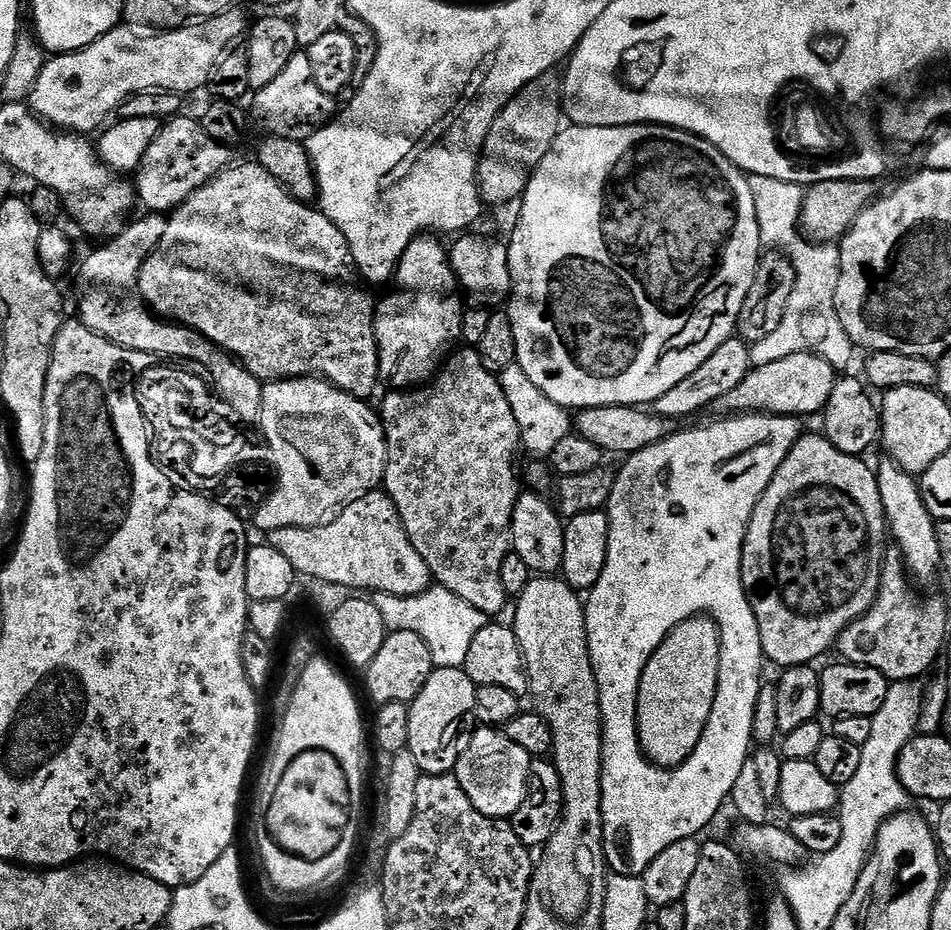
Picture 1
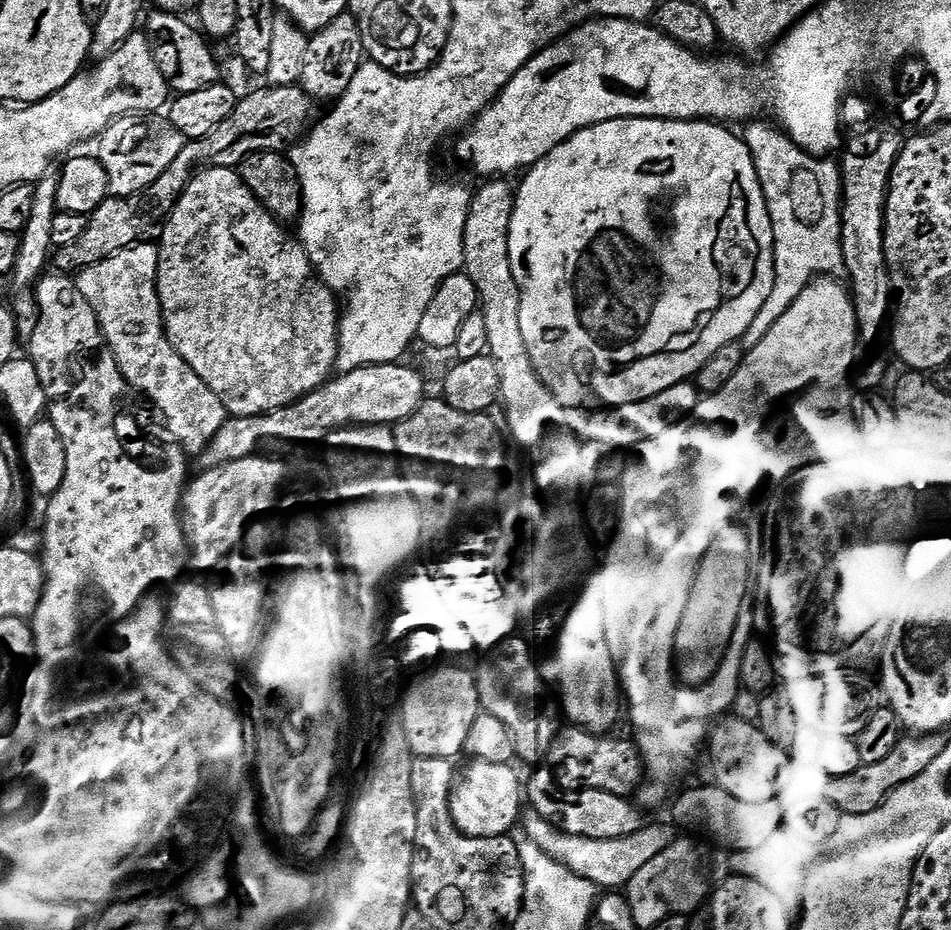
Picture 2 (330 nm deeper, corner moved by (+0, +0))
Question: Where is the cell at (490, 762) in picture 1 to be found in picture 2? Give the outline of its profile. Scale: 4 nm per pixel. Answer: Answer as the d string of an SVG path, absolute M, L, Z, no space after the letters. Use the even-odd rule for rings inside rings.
M469 759L465 768L459 769L456 782L452 785L450 810L458 830L467 836L486 838L511 833L521 819L522 776L515 772L512 764L482 762Z

